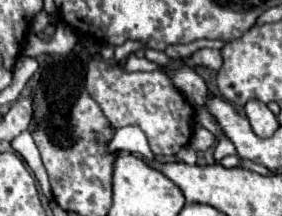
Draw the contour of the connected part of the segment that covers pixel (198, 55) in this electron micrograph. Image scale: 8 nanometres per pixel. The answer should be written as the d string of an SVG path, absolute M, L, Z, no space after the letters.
M200 49L186 59L174 59L168 65L156 71L138 71L138 73L124 73L120 67L106 63L102 59L90 61L86 72L86 91L88 95L100 105L108 125L114 129L126 125L138 125L150 143L154 155L174 157L182 147L190 143L192 135L192 105L182 97L182 93L174 87L168 69L178 69L182 65L188 67L208 67L218 71L222 67L222 55L218 49Z

